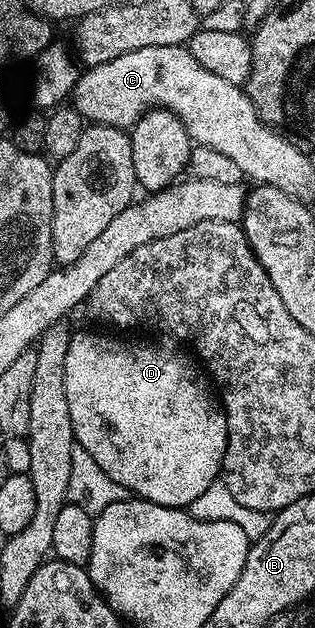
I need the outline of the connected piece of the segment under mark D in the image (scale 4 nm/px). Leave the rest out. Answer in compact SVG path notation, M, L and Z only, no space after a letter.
M78 333L72 336L67 352L67 398L69 399L69 419L73 423L75 444L89 451L97 467L109 475L109 479L129 483L132 490L139 489L138 496L153 499L159 505L167 505L172 511L180 507L190 507L194 500L220 476L223 456L227 450L227 415L223 412L208 374L201 368L200 362L186 348L175 343L158 345L158 340L147 339L144 345L130 345L127 341L118 341L115 337L106 337L103 333Z

